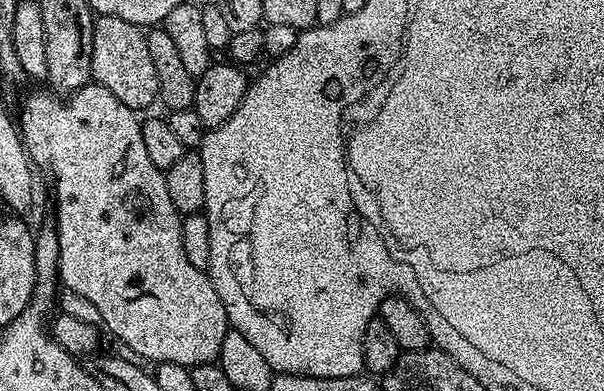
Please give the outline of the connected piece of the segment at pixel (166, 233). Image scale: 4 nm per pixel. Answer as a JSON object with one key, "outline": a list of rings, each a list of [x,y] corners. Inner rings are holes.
{"outline":[[[95,81],[89,83],[87,87],[78,89],[67,98],[49,93],[47,90],[44,91],[36,91],[29,99],[23,100],[18,111],[18,130],[24,141],[24,148],[28,150],[29,160],[33,164],[41,163],[42,166],[48,167],[49,173],[56,178],[54,226],[58,233],[58,249],[60,250],[59,282],[67,290],[78,293],[81,297],[86,297],[86,301],[93,303],[98,313],[101,314],[101,324],[104,327],[108,326],[133,351],[131,352],[133,356],[141,355],[141,357],[136,356],[141,360],[152,359],[153,364],[174,361],[174,365],[186,365],[191,368],[217,362],[220,358],[222,341],[230,329],[226,309],[214,289],[212,280],[205,272],[194,269],[190,261],[186,261],[186,249],[182,249],[182,229],[180,228],[182,216],[174,209],[174,201],[170,201],[170,193],[166,193],[164,172],[159,171],[150,162],[150,157],[146,157],[146,144],[142,141],[142,129],[140,128],[141,116],[131,107],[122,105],[122,101],[118,101],[118,97],[110,93],[110,89],[101,87]]]}

